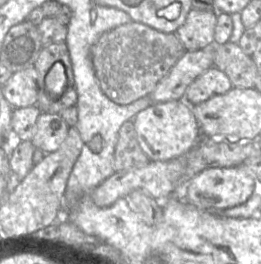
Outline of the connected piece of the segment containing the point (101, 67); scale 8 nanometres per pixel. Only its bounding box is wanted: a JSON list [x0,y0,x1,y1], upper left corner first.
[91,21,185,105]

